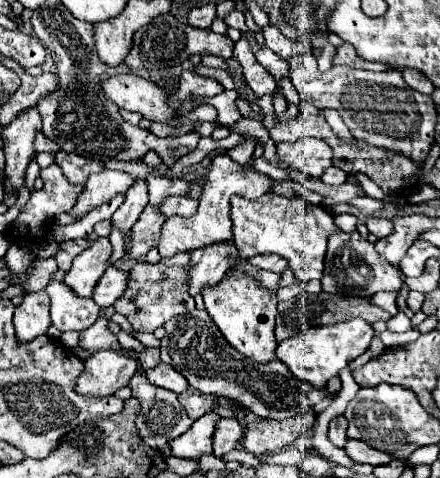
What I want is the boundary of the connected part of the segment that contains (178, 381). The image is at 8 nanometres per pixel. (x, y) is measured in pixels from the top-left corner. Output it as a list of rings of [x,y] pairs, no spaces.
[[[160,362],[152,370],[148,370],[146,376],[152,384],[166,388],[166,390],[172,390],[176,394],[180,394],[188,388],[188,382],[184,380],[184,376],[180,376],[180,372],[176,372],[174,368],[168,368],[168,364],[164,364],[164,362]]]

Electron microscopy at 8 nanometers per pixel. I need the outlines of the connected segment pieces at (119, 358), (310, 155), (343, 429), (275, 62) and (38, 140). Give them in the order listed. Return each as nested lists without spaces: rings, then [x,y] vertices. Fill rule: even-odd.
[[[100,350],[84,362],[84,372],[76,380],[76,392],[82,396],[92,396],[92,398],[112,396],[116,390],[128,386],[128,380],[134,374],[136,374],[136,360],[132,356],[120,354],[114,350]]]
[[[300,138],[296,142],[278,144],[276,152],[280,160],[314,178],[320,178],[322,172],[332,166],[332,148],[318,138]]]
[[[344,415],[333,419],[328,427],[328,438],[330,442],[334,442],[336,446],[344,446],[346,444],[348,422]]]
[[[246,32],[244,36],[248,38],[256,60],[258,60],[276,80],[278,80],[280,76],[288,76],[288,74],[290,74],[290,68],[288,68],[286,60],[282,60],[280,56],[276,56],[276,54],[274,54],[270,48],[266,48],[266,46],[262,46],[262,48],[256,46],[256,42],[254,42],[254,32]]]
[[[43,132],[37,133],[34,142],[34,148],[38,152],[46,152],[46,150],[52,150],[52,152],[58,152],[58,150],[60,150],[56,142],[52,142],[52,140],[48,140],[48,138],[44,138]],[[54,148],[56,148],[56,150],[54,150]]]

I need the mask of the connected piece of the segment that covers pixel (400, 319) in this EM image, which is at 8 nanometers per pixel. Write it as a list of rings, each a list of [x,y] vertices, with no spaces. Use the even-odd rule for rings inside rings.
[[[398,314],[394,320],[388,322],[388,330],[392,330],[392,332],[406,332],[410,328],[412,328],[410,318],[406,318],[404,314]]]

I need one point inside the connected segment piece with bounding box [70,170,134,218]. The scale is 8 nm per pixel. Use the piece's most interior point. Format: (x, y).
(103, 186)

